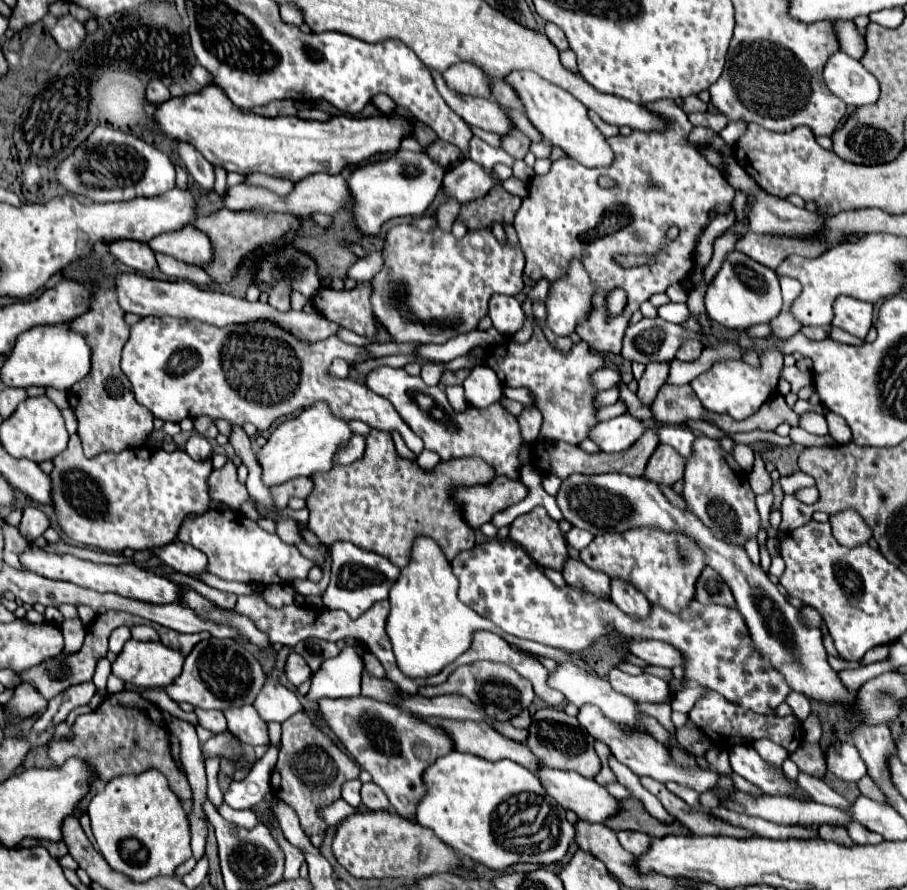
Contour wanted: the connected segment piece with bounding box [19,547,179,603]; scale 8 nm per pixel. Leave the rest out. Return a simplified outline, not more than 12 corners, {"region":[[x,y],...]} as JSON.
{"region":[[27,547],[27,571],[99,593],[177,603],[179,587],[133,563]]}

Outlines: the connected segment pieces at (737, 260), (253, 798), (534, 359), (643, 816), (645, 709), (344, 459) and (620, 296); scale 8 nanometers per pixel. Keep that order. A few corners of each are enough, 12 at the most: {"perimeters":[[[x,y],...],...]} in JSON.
{"perimeters":[[[727,253],[707,315],[739,331],[779,315],[775,271]],[[279,747],[253,765],[243,781],[233,781],[225,803],[251,809],[269,791],[269,779]],[[541,329],[491,349],[505,387],[531,389],[537,441],[579,445],[597,423],[585,341],[563,355]],[[635,797],[623,813],[605,821],[613,831],[645,831],[647,835],[689,835],[679,821],[663,823],[647,813]],[[671,689],[659,703],[637,701],[643,713],[657,719],[665,729],[675,731],[671,701],[679,689]],[[349,437],[337,449],[335,463],[349,465],[361,459],[365,439]],[[611,291],[607,297],[609,313],[617,315],[625,307],[625,293]]]}

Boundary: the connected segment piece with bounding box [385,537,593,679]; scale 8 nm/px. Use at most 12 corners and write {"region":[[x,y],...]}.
{"region":[[417,537],[385,631],[411,679],[437,675],[475,629],[593,673],[579,653],[497,629],[457,597],[439,545]]}

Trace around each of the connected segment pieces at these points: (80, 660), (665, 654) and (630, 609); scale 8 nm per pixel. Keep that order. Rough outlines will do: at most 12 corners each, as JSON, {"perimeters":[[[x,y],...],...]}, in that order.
{"perimeters":[[[125,611],[97,615],[73,655],[21,673],[45,699],[91,681],[111,631],[149,621]],[[627,641],[651,665],[677,667],[685,657],[665,641]],[[611,579],[611,599],[629,617],[649,617],[651,605],[635,587]]]}

